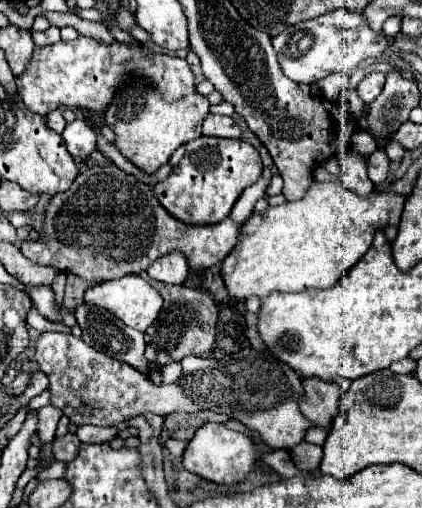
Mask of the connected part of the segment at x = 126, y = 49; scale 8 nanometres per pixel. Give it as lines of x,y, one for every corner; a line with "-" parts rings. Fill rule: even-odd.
82,35
74,41
58,41
36,49
32,67
28,67
24,75
16,77
16,85
26,107
40,115
48,115
60,105
104,111
114,91
128,75
142,75
148,83
154,83
164,99
180,99
196,91
194,75
186,59
166,53
148,53
146,49
140,49
140,43
136,43
136,47
124,43
102,45
96,39

